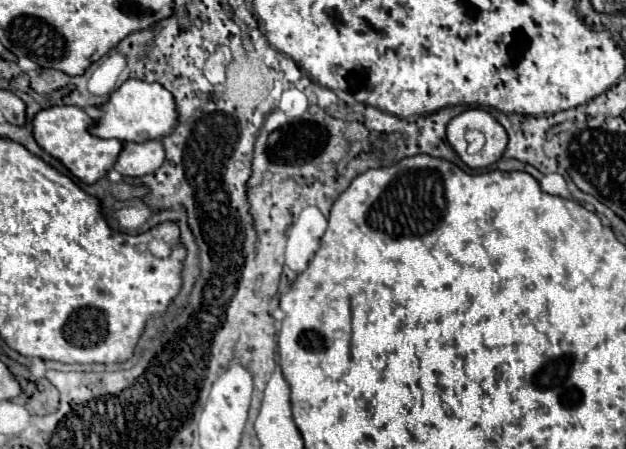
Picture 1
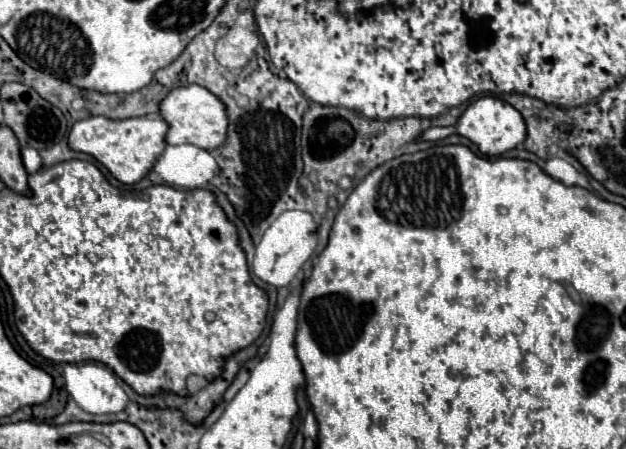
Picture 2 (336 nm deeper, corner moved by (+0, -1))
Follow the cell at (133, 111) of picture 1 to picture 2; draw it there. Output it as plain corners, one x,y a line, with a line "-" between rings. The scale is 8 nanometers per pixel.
201,85
175,87
173,91
169,91
167,97
159,101
159,113
163,121
169,125
165,135
167,145
191,143
201,149
215,149
223,143
223,137
227,131
227,115
225,115
223,103

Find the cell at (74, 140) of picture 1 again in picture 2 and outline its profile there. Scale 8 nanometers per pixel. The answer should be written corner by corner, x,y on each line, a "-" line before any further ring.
87,117
77,121
69,131
69,147
73,151
87,153
95,157
101,165
109,169
109,173
125,183
137,183
141,181
153,163
157,161
159,153
165,149
165,133
167,123
161,117
133,117
133,119
119,119
113,121
109,117

